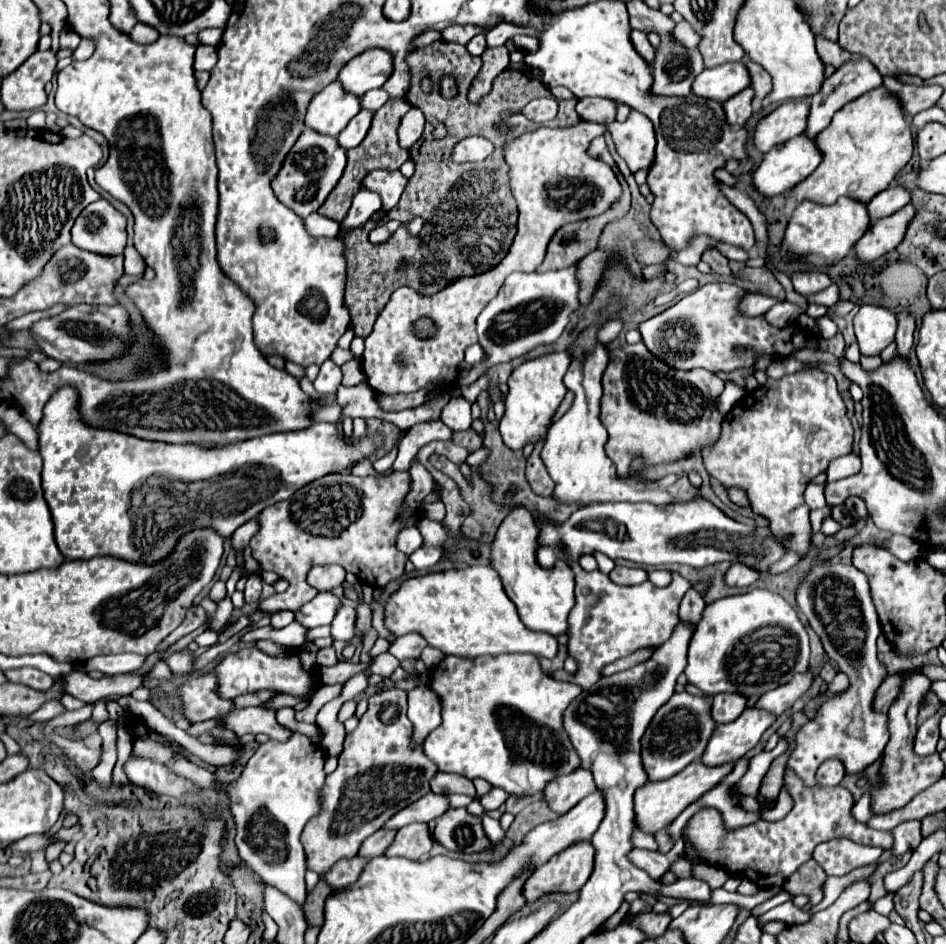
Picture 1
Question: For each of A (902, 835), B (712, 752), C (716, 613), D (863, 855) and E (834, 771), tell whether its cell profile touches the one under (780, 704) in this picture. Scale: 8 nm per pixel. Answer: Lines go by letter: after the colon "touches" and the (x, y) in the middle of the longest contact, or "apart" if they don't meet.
A: apart
B: touches (765, 710)
C: touches (785, 683)
D: apart
E: apart

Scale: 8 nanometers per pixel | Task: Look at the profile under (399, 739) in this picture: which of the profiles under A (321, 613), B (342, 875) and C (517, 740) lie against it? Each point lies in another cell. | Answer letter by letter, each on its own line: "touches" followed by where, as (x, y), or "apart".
A: apart
B: touches (336, 862)
C: touches (429, 758)

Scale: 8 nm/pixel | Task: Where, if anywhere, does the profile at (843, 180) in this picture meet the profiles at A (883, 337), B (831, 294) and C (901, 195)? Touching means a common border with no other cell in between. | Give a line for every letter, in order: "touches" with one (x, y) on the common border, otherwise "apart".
A: apart
B: apart
C: touches (879, 192)

